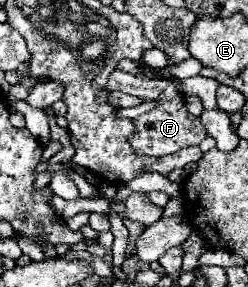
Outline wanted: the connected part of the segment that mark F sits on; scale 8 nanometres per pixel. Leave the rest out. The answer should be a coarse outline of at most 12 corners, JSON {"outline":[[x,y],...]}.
{"outline":[[174,85],[140,115],[130,145],[170,155],[208,137]]}

